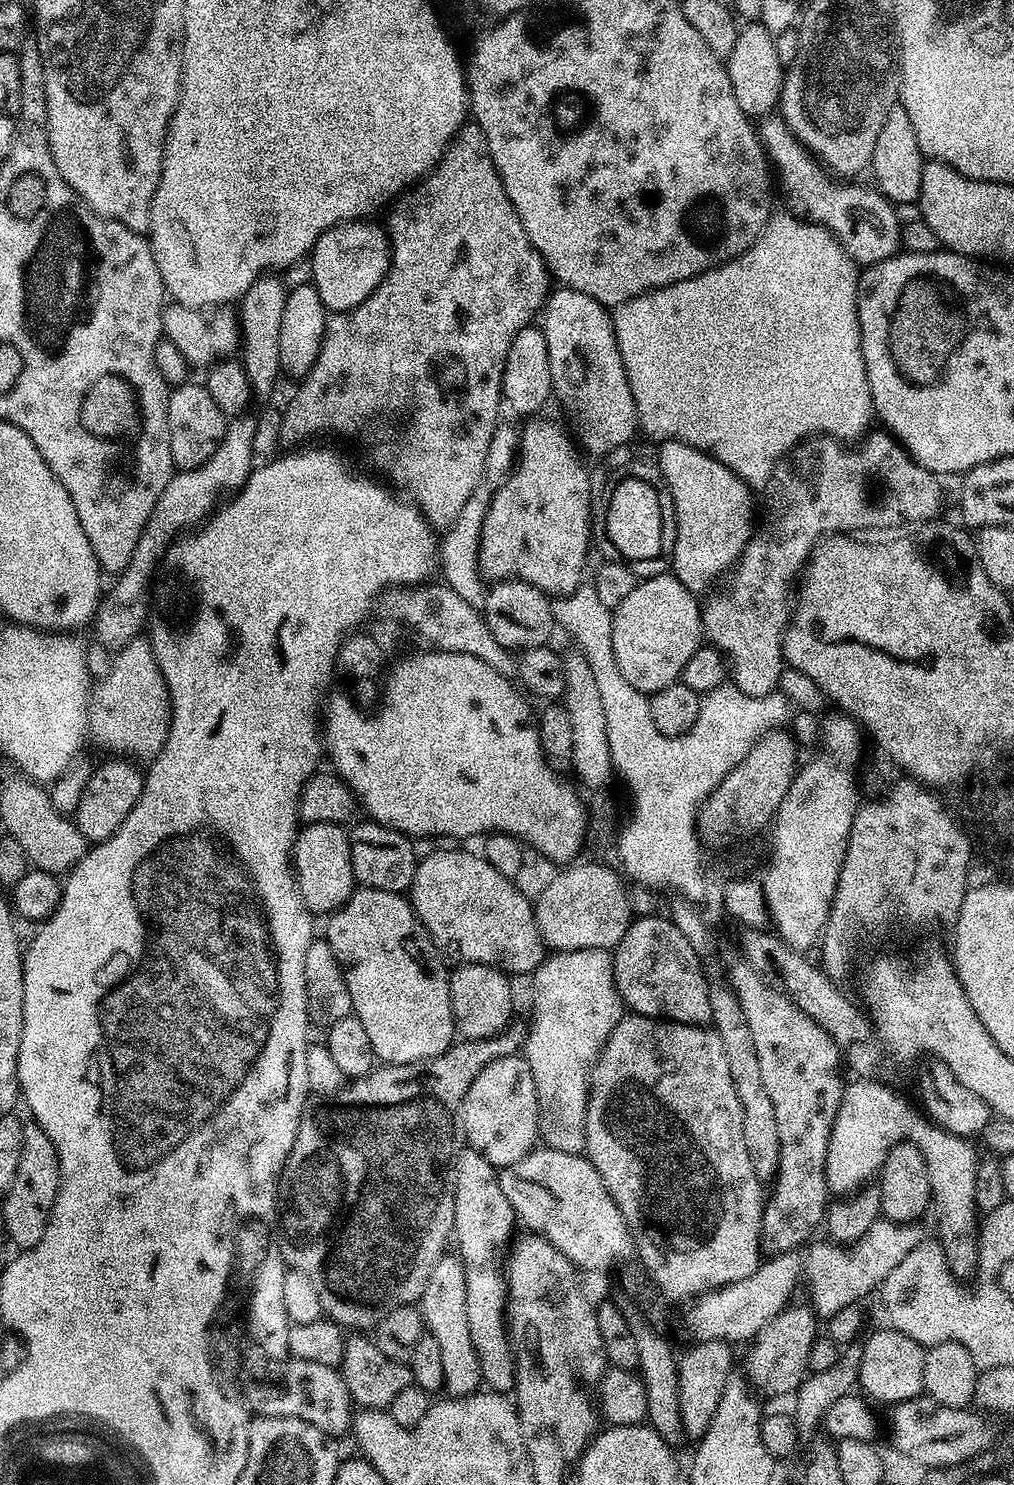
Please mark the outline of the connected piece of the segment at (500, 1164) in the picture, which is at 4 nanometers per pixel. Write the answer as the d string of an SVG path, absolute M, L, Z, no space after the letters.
M523 1055L503 1056L484 1065L484 1069L472 1080L471 1086L464 1091L460 1102L458 1124L462 1129L463 1139L471 1147L477 1148L497 1170L518 1162L537 1147L540 1131L540 1103L536 1097L534 1074L530 1074L530 1066Z

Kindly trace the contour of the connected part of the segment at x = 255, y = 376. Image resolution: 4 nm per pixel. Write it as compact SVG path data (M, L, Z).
M260 275L241 296L238 307L238 326L241 331L240 360L248 376L251 391L268 392L280 376L279 330L287 289L276 276Z

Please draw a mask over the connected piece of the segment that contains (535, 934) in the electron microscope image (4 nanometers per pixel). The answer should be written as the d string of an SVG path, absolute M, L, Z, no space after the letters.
M440 848L417 863L410 889L410 903L416 911L416 917L428 931L428 939L432 941L433 948L441 957L465 964L485 964L491 968L499 968L505 974L535 973L546 959L546 945L536 925L533 901L527 900L512 884L515 883L509 877L498 874L498 870L494 870L494 866L490 866L483 855L476 853L475 856L472 852Z

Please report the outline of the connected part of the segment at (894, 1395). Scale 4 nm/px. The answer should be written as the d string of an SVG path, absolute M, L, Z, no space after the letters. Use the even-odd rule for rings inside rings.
M884 1326L859 1349L861 1358L858 1384L864 1387L865 1397L885 1400L888 1406L895 1406L901 1400L912 1400L924 1392L924 1354L925 1345L914 1342L906 1334L897 1332L891 1326Z

